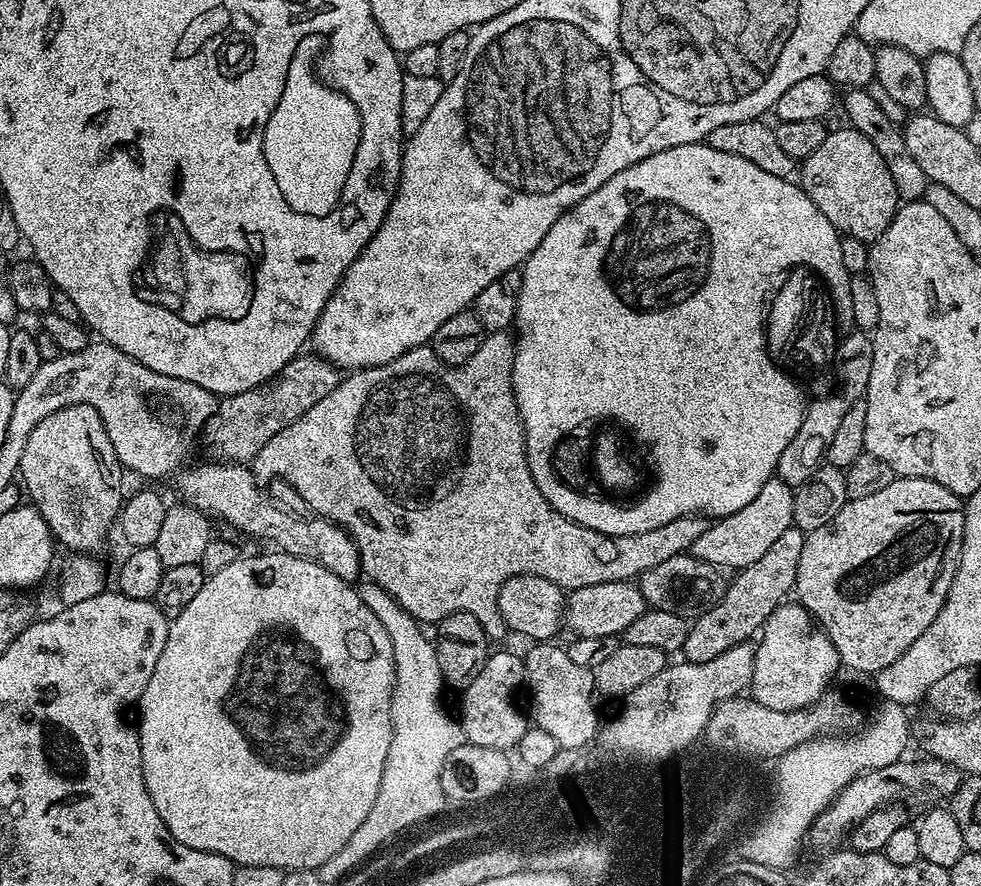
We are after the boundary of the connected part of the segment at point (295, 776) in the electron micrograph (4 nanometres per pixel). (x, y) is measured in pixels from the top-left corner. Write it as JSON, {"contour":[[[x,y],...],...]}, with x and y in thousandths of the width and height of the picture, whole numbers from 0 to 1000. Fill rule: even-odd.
{"contour":[[[276,622],[266,628],[246,626],[234,634],[234,639],[222,643],[222,648],[211,651],[190,688],[174,696],[165,743],[161,743],[161,752],[157,752],[157,761],[141,796],[145,869],[161,923],[165,923],[175,947],[186,950],[186,955],[229,966],[241,977],[323,981],[357,950],[357,941],[373,928],[377,910],[381,910],[381,901],[385,901],[400,832],[400,775],[404,773],[402,729],[398,729],[398,716],[393,716],[389,702],[381,698],[377,684],[369,679],[366,667],[356,656],[345,652],[345,648],[319,632]]]}

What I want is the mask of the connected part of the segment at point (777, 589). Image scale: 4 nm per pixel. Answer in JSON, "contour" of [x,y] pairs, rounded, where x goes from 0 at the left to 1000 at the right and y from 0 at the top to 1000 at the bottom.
{"contour":[[[808,594],[765,639],[753,642],[750,650],[739,663],[738,674],[725,686],[715,691],[704,701],[699,725],[695,733],[695,740],[702,749],[719,749],[732,738],[744,734],[748,729],[766,723],[774,714],[783,700],[785,693],[794,682],[800,681],[799,673],[808,667],[813,648],[813,630],[818,625],[821,602]]]}

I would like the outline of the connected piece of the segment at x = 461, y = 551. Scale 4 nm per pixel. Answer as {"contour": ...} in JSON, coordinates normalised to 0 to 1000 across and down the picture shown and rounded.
{"contour":[[[499,375],[494,378],[489,394],[473,411],[455,412],[442,400],[439,391],[423,393],[402,409],[369,415],[352,423],[332,449],[325,450],[316,463],[313,463],[302,475],[297,476],[290,485],[284,485],[275,499],[255,524],[262,543],[291,542],[308,563],[314,568],[313,577],[331,587],[337,587],[352,596],[363,619],[367,622],[367,644],[389,666],[393,666],[422,696],[436,707],[443,707],[459,693],[478,691],[491,702],[491,711],[498,723],[506,725],[516,717],[514,699],[508,688],[508,670],[512,661],[525,650],[551,650],[565,657],[571,664],[582,666],[593,661],[610,661],[610,657],[630,657],[631,655],[647,656],[659,643],[679,634],[679,630],[696,628],[706,616],[709,608],[720,599],[723,588],[717,582],[696,582],[687,585],[687,589],[679,589],[679,594],[671,594],[671,598],[659,598],[659,603],[645,605],[619,605],[613,600],[601,598],[597,594],[589,594],[581,585],[569,580],[557,562],[552,562],[552,553],[544,549],[544,540],[540,535],[540,526],[536,517],[534,502],[534,482],[528,467],[528,458],[522,439],[522,414],[526,391],[518,375]]]}

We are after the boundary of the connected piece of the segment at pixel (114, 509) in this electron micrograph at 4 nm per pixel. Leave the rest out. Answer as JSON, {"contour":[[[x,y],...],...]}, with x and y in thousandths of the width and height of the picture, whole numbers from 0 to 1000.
{"contour":[[[76,456],[67,458],[39,476],[27,494],[27,508],[22,508],[22,521],[18,534],[23,554],[49,590],[58,615],[66,614],[73,625],[98,625],[110,609],[110,599],[115,599],[128,563],[126,555],[127,529],[122,527],[120,512],[112,499],[112,490],[96,458]]]}

